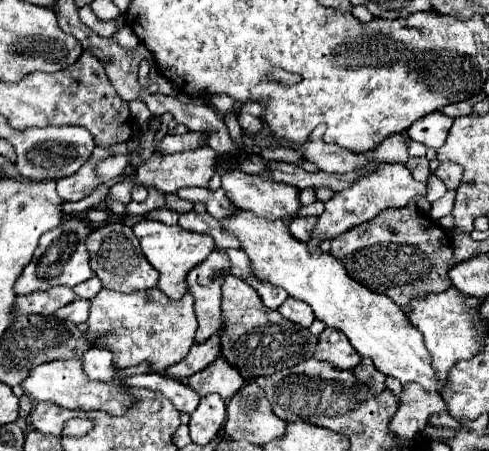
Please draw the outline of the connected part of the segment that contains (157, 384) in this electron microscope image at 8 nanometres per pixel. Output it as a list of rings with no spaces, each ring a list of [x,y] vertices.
[[[146,373],[146,375],[136,375],[130,381],[126,381],[132,387],[146,387],[150,391],[162,393],[166,399],[172,401],[172,405],[180,411],[180,413],[194,413],[200,397],[198,393],[194,393],[194,389],[190,389],[188,385],[174,381],[170,377],[164,377],[160,373]]]

